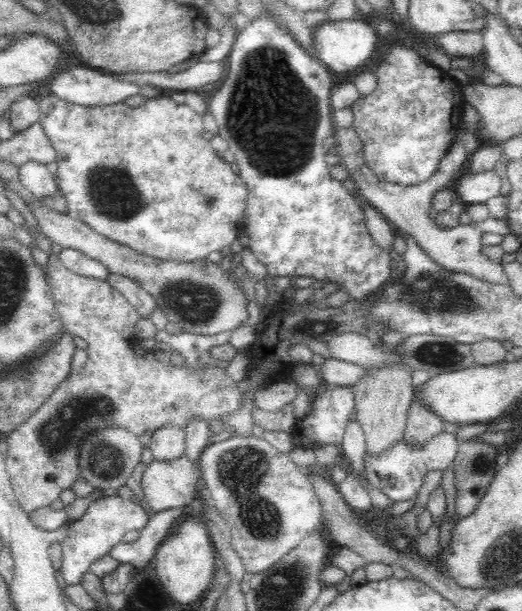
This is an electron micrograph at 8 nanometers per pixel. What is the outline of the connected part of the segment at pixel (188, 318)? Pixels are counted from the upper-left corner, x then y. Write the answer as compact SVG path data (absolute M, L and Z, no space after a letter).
M25 201L25 204L39 230L52 241L55 249L73 248L82 251L87 257L107 267L110 273L135 280L155 299L157 307L167 316L169 323L180 325L183 332L213 337L235 330L238 325L247 322L248 300L236 281L229 277L229 273L219 269L219 265L207 263L204 259L193 263L178 263L141 255L125 245L105 238L82 221L47 207L43 201Z

